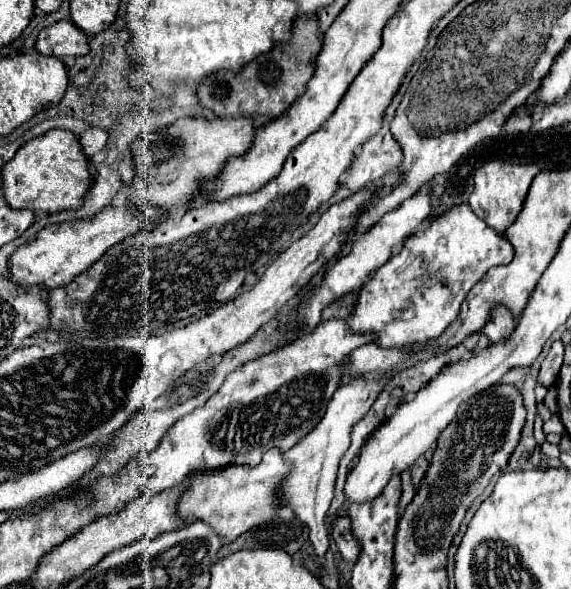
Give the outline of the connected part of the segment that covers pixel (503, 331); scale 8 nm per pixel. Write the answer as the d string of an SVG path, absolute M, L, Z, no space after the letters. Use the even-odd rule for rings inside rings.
M497 308L491 314L491 320L487 322L487 326L483 328L483 334L489 338L491 344L495 342L505 342L507 338L511 338L511 330L515 330L515 320L511 314L507 314L507 308Z

